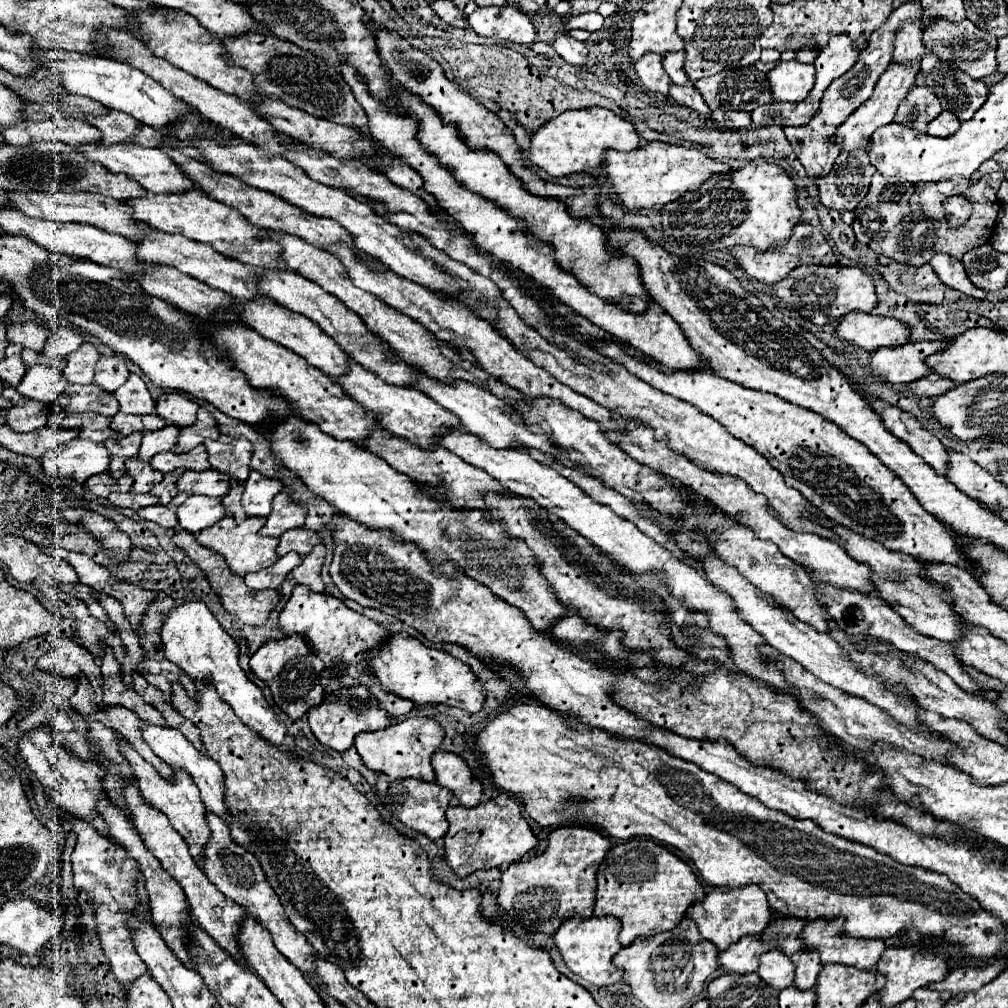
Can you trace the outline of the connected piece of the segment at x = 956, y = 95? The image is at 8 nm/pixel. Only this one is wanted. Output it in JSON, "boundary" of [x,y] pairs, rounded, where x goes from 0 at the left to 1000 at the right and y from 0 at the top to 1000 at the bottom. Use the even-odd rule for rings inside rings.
{"boundary":[[[919,55],[913,72],[925,92],[933,96],[935,108],[944,110],[954,122],[964,118],[966,110],[970,110],[980,96],[976,80],[962,78],[958,72],[952,72],[952,68],[933,61],[931,57]]]}

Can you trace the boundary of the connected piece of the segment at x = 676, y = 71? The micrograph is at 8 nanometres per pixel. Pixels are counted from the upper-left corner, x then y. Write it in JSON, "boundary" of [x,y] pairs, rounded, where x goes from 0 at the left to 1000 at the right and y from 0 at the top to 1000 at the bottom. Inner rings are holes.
{"boundary":[[[679,51],[659,55],[657,63],[659,63],[659,68],[665,74],[665,78],[667,78],[669,84],[683,82],[683,76],[681,76],[681,70],[679,70]]]}

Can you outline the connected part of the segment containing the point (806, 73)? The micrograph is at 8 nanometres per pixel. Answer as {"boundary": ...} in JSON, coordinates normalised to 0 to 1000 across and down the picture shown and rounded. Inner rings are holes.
{"boundary":[[[772,61],[770,66],[762,72],[764,92],[768,100],[798,100],[808,84],[808,74],[808,64],[798,64],[792,61]]]}

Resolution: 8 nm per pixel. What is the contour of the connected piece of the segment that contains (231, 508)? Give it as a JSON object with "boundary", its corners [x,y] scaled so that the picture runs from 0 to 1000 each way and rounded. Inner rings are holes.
{"boundary":[[[232,481],[232,483],[228,485],[228,489],[220,495],[224,507],[230,509],[230,513],[232,513],[234,517],[242,517],[242,515],[244,515],[244,509],[242,509],[242,505],[240,505],[240,501],[238,501],[238,491],[240,491],[240,487],[242,487],[240,481]]]}

